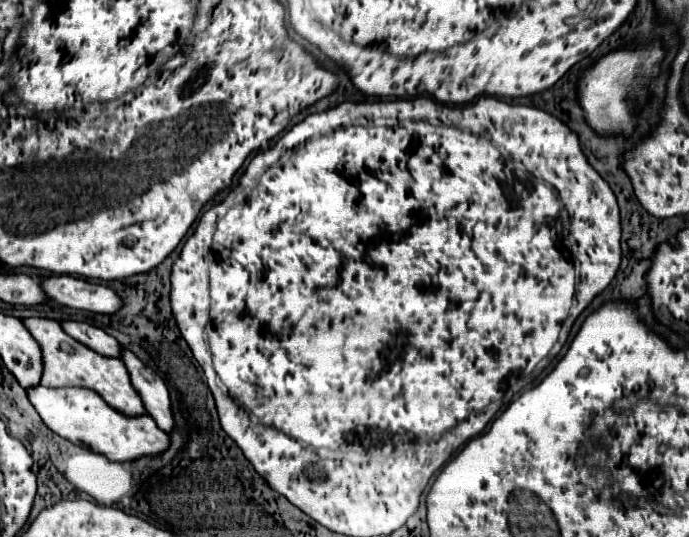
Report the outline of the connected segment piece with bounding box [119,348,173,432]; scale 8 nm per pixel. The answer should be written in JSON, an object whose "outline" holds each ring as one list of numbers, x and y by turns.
{"outline":[[121,350,119,360,123,360,133,388,137,388,141,402,145,404,147,414,157,422,157,426,165,432,173,428,173,416,171,416,171,400,169,400,169,390,165,382,151,370,147,368,131,350]]}

